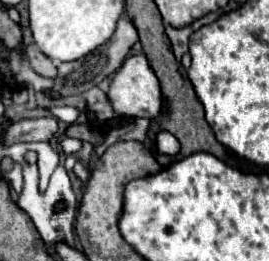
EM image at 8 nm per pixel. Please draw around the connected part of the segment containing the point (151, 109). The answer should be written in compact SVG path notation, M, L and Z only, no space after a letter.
M145 55L125 59L125 63L113 75L107 97L119 115L147 119L159 115L161 89Z

